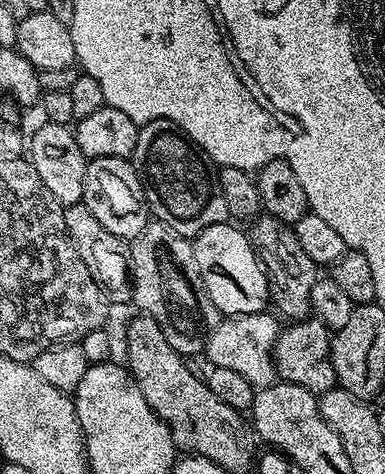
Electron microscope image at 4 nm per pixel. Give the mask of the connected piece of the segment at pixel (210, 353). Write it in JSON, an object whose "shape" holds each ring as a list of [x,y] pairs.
{"shape":[[[270,310],[220,318],[213,333],[207,338],[205,358],[211,367],[234,369],[257,389],[271,387],[277,382],[274,353],[280,330],[280,320]]]}

